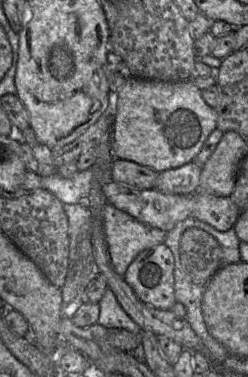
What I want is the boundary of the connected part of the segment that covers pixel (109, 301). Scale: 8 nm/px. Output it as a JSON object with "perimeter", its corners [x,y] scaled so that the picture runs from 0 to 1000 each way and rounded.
{"perimeter":[[[431,767],[407,798],[403,836],[395,857],[419,867],[508,873],[548,889],[569,891],[569,912],[532,934],[556,955],[581,958],[581,926],[573,915],[573,873],[544,857],[544,851],[504,828],[484,804],[476,801],[460,775]]]}

